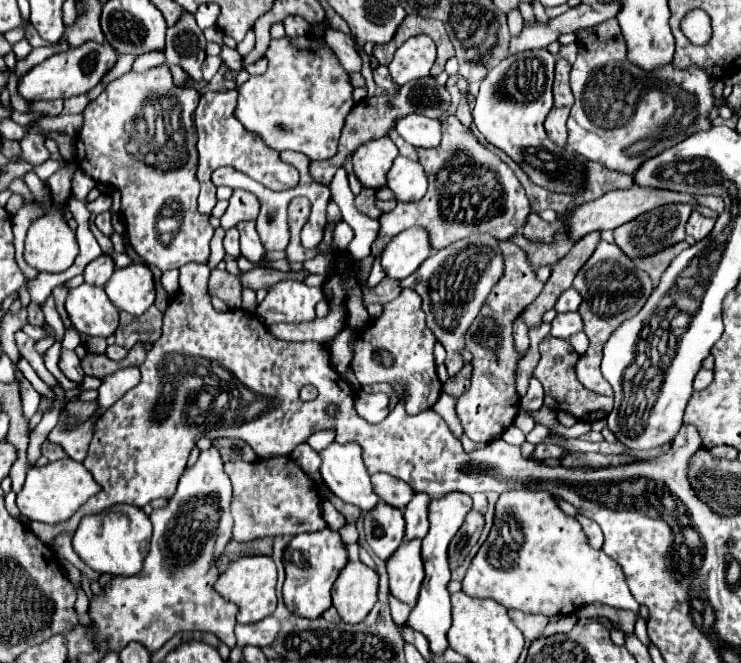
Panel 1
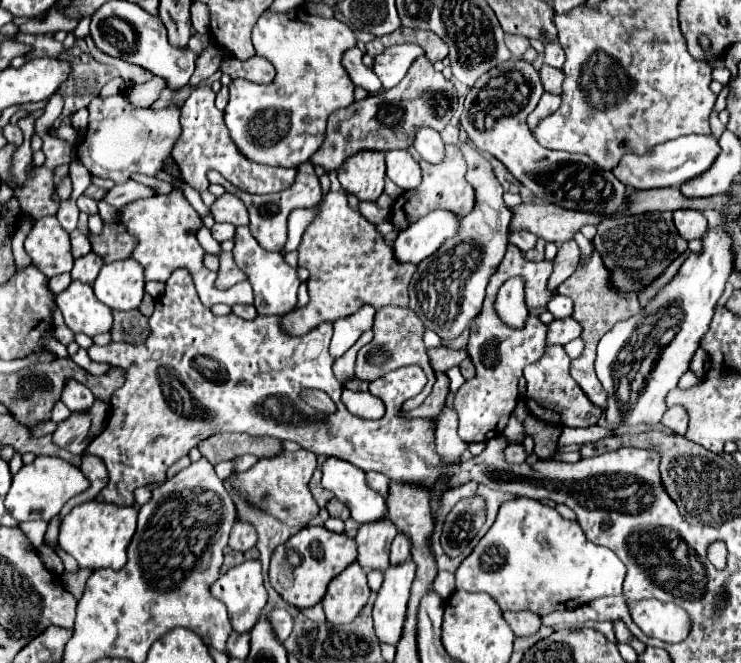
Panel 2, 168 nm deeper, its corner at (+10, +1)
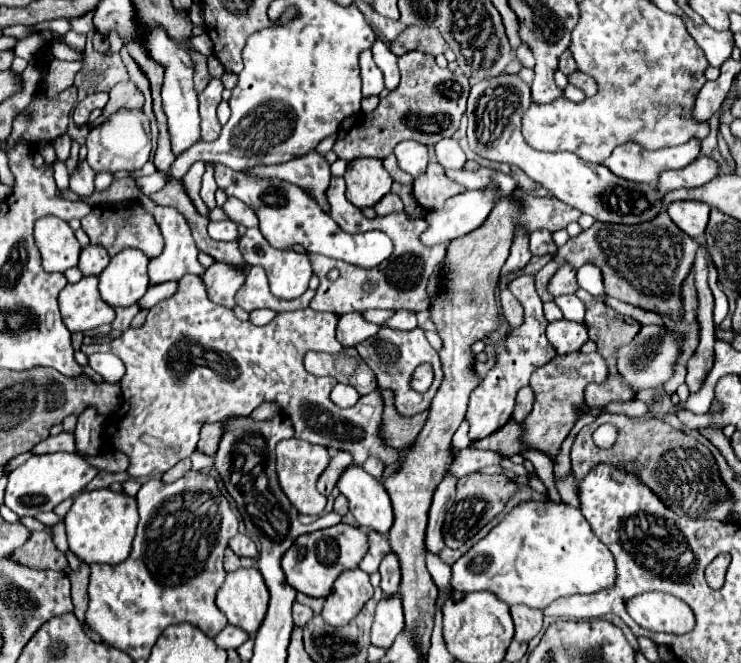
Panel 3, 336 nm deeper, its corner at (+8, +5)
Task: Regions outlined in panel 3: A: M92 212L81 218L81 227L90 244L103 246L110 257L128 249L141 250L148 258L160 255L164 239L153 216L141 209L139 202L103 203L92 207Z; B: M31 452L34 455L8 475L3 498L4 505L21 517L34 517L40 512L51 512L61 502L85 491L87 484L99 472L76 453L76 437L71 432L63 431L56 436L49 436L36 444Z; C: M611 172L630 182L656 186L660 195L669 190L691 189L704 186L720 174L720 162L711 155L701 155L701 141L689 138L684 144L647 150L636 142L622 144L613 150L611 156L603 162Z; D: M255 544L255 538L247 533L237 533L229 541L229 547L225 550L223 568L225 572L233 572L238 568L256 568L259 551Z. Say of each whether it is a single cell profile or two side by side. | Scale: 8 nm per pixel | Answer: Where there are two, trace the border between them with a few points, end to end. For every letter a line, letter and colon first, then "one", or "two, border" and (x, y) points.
A: one
B: two, border (75, 453), (59, 450), (34, 455)
C: two, border (700, 154), (694, 161), (684, 167), (665, 170), (659, 176), (656, 185)
D: two, border (229, 546), (238, 555), (256, 557)

